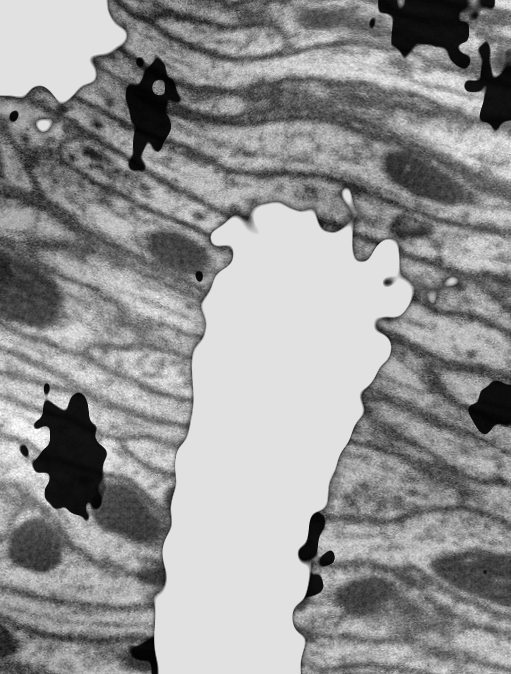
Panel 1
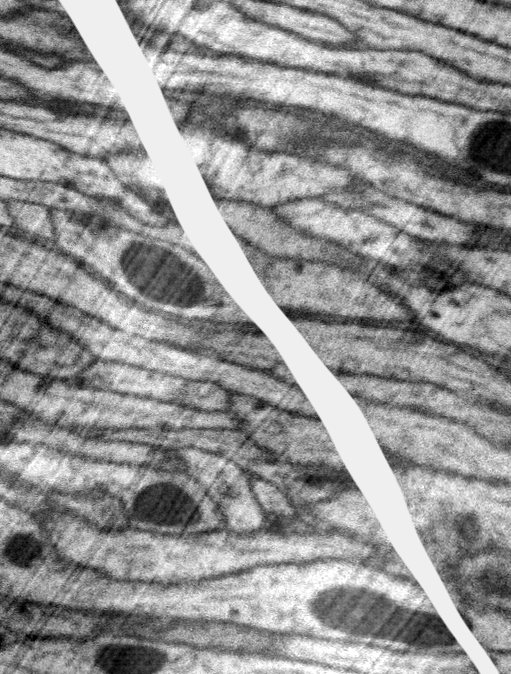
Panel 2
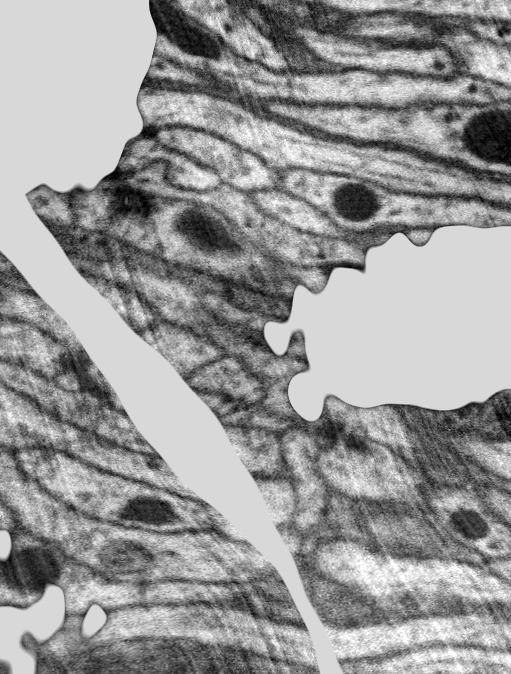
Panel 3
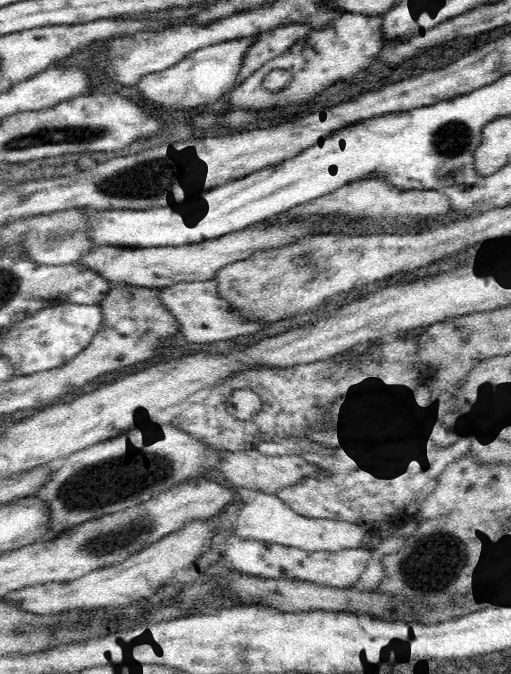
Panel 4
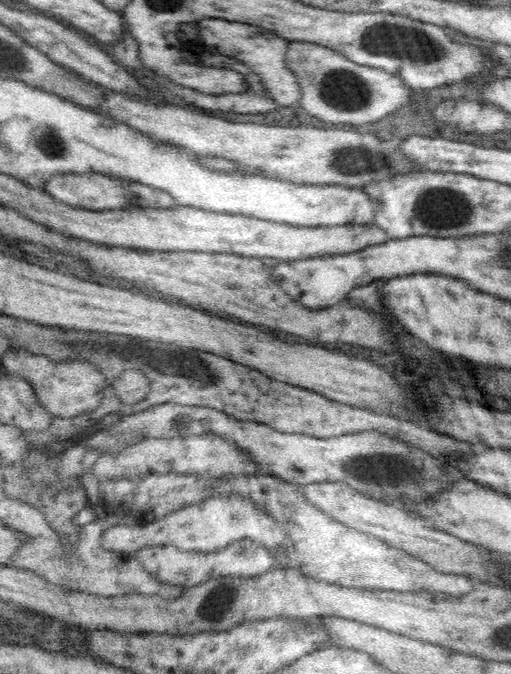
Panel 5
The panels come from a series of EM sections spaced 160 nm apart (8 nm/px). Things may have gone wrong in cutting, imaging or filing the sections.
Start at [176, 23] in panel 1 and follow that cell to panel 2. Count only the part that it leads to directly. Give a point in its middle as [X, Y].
[314, 27]

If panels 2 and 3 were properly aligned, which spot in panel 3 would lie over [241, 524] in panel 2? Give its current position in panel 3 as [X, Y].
[278, 506]

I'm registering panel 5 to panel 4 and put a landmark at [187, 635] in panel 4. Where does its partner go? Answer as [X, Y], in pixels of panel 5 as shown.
[304, 627]

